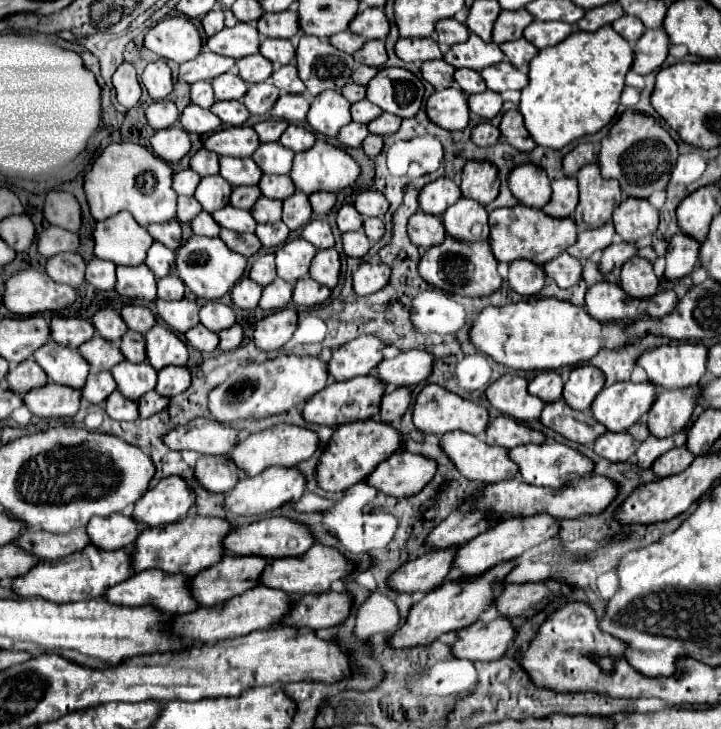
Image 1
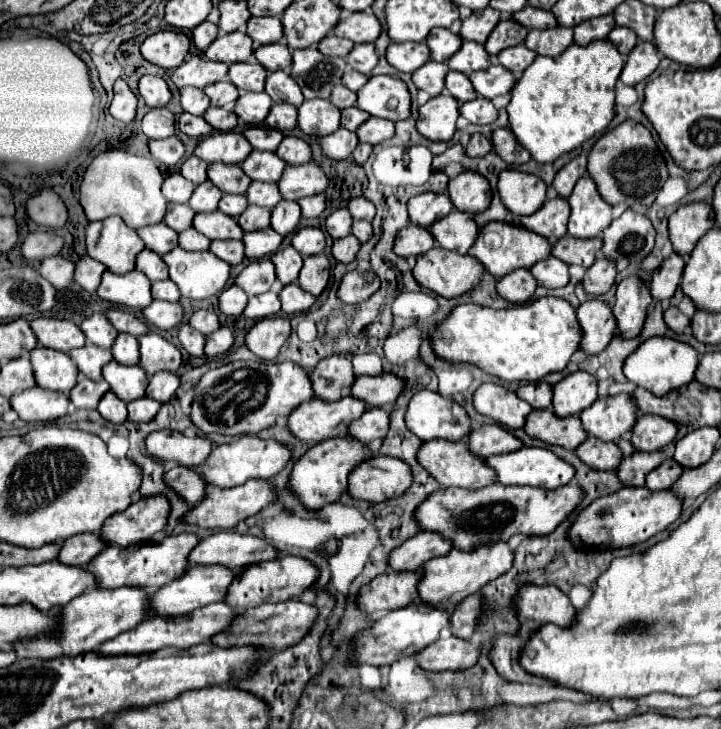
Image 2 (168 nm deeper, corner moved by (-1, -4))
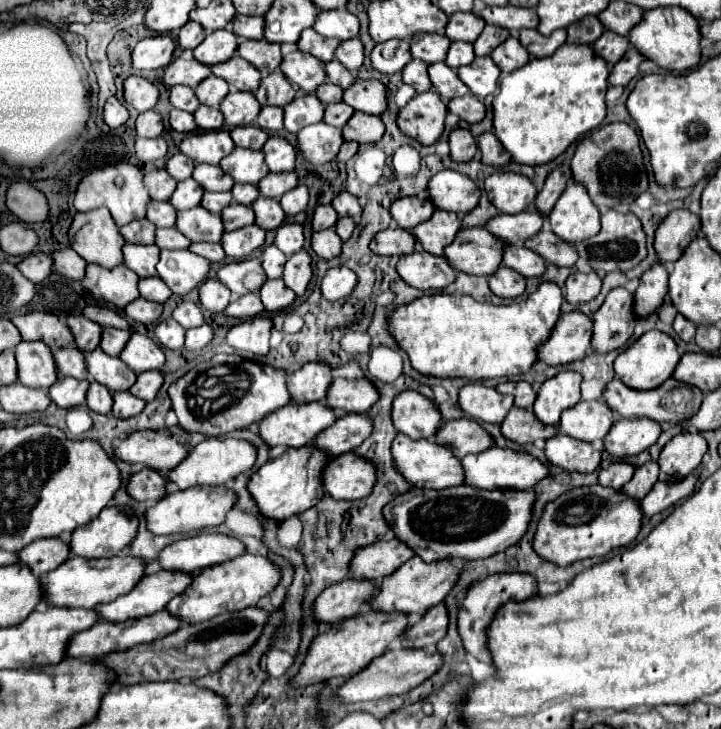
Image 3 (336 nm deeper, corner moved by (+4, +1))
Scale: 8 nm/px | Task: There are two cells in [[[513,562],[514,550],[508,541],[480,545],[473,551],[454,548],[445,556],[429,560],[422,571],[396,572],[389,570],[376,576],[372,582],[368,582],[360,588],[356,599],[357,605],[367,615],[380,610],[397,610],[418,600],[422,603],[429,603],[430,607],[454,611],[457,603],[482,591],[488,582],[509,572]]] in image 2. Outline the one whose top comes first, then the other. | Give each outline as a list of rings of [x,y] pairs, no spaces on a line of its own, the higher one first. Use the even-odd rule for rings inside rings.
[[[508,541],[480,545],[473,551],[462,551],[456,548],[449,554],[433,558],[422,568],[421,581],[418,581],[418,599],[429,603],[430,607],[445,608],[454,611],[456,604],[482,588],[492,580],[509,572],[514,562],[514,550]]]
[[[389,570],[360,588],[357,605],[367,615],[380,610],[397,610],[418,601],[422,571]]]

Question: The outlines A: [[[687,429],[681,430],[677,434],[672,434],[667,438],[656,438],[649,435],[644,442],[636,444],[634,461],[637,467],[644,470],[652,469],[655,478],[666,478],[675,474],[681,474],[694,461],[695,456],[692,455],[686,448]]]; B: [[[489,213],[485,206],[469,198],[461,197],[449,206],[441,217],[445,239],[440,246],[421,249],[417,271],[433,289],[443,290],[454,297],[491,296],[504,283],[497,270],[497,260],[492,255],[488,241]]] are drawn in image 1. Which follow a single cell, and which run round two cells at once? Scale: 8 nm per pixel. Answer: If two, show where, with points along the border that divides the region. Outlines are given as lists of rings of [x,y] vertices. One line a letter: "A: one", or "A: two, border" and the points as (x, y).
A: two, border (684, 446), (681, 445), (668, 449), (651, 464), (651, 467)
B: two, border (445, 235), (455, 238), (460, 242), (486, 241)

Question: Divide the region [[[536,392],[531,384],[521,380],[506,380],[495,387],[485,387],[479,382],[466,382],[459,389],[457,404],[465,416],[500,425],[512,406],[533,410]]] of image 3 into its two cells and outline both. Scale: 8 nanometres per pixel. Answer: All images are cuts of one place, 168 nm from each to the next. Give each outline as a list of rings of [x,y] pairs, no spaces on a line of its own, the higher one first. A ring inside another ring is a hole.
[[[508,379],[498,383],[498,385],[493,388],[502,395],[511,395],[513,398],[513,406],[526,409],[526,411],[533,410],[536,392],[530,383],[524,380],[512,381]]]
[[[468,381],[459,389],[457,404],[465,416],[479,423],[500,425],[513,406],[513,398],[479,382]]]

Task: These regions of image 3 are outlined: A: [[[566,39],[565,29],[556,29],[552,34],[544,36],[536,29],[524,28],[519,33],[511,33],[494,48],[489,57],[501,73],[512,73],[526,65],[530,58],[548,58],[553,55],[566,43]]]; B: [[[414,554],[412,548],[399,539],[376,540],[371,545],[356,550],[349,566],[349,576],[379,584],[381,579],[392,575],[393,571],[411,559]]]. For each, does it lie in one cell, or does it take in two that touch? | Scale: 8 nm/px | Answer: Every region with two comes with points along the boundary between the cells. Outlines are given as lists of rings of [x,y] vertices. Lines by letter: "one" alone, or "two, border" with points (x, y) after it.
A: two, border (518, 33), (519, 42), (531, 57)
B: one

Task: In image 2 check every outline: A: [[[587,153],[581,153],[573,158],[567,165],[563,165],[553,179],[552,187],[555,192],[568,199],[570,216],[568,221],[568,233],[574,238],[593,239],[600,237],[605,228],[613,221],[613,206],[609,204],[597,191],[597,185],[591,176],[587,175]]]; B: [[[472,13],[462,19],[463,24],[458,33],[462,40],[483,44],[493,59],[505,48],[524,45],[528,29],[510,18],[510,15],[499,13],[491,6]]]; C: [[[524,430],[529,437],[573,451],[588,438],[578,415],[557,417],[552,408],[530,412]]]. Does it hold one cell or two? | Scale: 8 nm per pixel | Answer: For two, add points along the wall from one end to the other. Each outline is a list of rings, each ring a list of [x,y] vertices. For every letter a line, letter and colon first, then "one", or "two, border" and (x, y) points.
A: two, border (586, 174), (575, 183), (567, 196), (568, 198)
B: two, border (503, 14), (488, 34), (484, 44)
C: one

